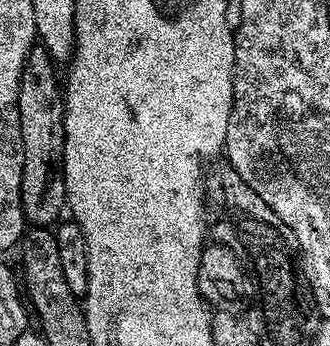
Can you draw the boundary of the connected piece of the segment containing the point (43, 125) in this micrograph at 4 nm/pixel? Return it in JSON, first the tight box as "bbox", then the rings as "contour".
{"bbox":[18,43,66,227],"contour":[[[38,43],[24,59],[24,71],[20,75],[18,110],[24,155],[22,210],[27,222],[34,227],[53,226],[66,209],[66,184],[62,178],[62,148],[66,138],[62,126],[64,93],[60,88],[60,75],[58,77],[54,69],[55,61],[50,58],[45,47]]]}

